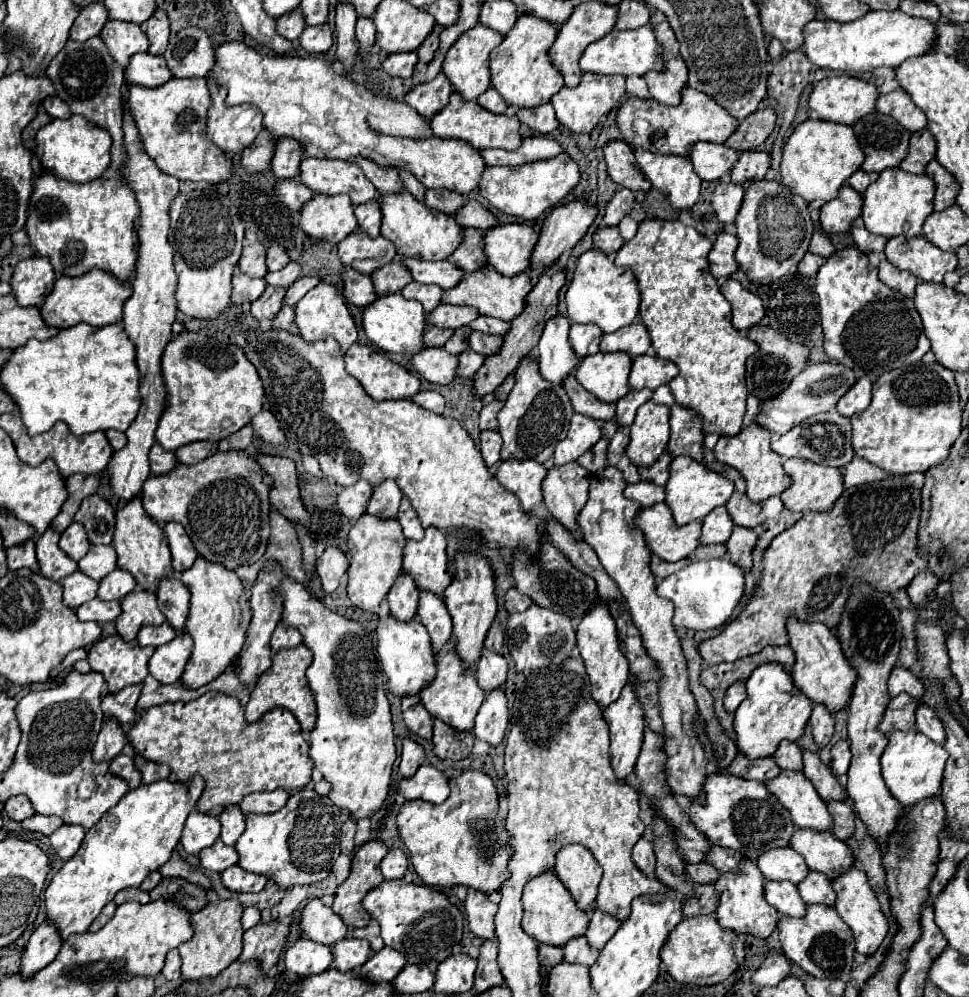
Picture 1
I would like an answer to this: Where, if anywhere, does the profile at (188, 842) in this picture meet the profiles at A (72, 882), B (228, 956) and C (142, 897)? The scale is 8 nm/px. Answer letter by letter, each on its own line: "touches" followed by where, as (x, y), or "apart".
A: touches (183, 827)
B: apart
C: apart

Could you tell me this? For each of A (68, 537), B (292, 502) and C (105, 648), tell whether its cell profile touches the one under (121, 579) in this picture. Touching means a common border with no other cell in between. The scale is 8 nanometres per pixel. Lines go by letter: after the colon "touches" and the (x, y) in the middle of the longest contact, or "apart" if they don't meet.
A: apart
B: apart
C: apart

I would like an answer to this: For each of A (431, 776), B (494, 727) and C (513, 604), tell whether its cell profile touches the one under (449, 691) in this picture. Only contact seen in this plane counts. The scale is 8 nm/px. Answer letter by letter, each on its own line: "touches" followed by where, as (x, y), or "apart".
A: apart
B: touches (477, 711)
C: apart

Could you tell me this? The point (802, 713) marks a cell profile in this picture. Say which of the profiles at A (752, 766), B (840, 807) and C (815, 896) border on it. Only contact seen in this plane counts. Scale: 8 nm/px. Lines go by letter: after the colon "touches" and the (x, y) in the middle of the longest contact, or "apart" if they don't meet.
A: touches (754, 758)
B: apart
C: apart

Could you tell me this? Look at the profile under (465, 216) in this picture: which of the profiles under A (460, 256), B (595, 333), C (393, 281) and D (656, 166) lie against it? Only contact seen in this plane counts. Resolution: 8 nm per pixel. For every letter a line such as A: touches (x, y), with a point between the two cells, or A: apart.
A: touches (473, 227)
B: apart
C: apart
D: apart

